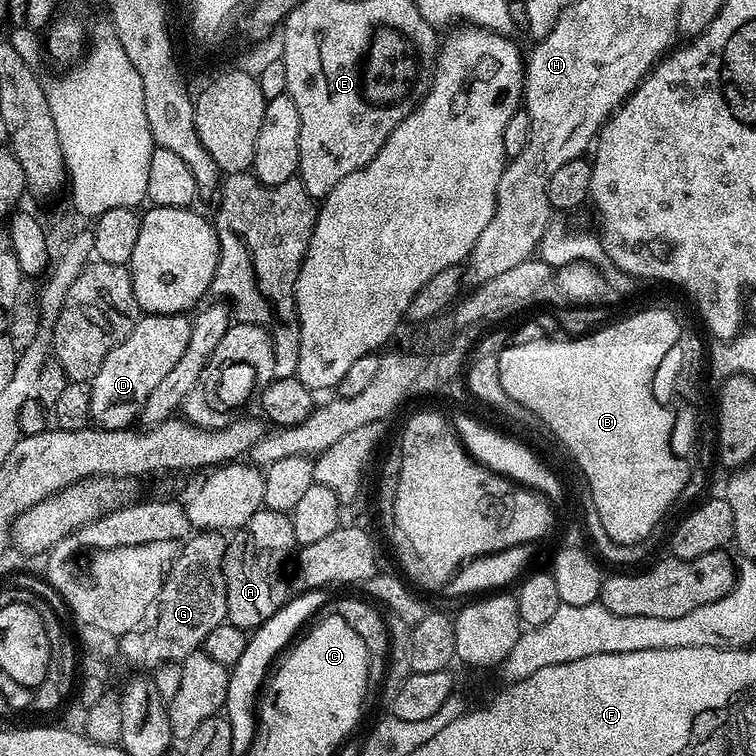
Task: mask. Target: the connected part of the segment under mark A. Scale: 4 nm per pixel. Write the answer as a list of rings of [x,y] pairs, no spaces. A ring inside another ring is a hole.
[[[261,510],[231,533],[228,549],[224,555],[224,581],[226,582],[227,623],[245,630],[253,630],[266,622],[275,611],[290,599],[290,584],[284,581],[284,563],[293,555],[297,547],[291,515],[283,512]]]

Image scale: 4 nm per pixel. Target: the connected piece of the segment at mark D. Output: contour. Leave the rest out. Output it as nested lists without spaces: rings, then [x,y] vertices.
[[[178,312],[141,315],[128,337],[114,346],[110,354],[106,354],[106,362],[102,362],[98,374],[94,374],[90,382],[91,423],[106,430],[131,429],[139,421],[142,406],[146,406],[146,398],[150,398],[150,393],[158,387],[158,382],[162,382],[162,378],[166,378],[170,370],[174,370],[178,358],[182,358],[191,329],[191,319]]]

